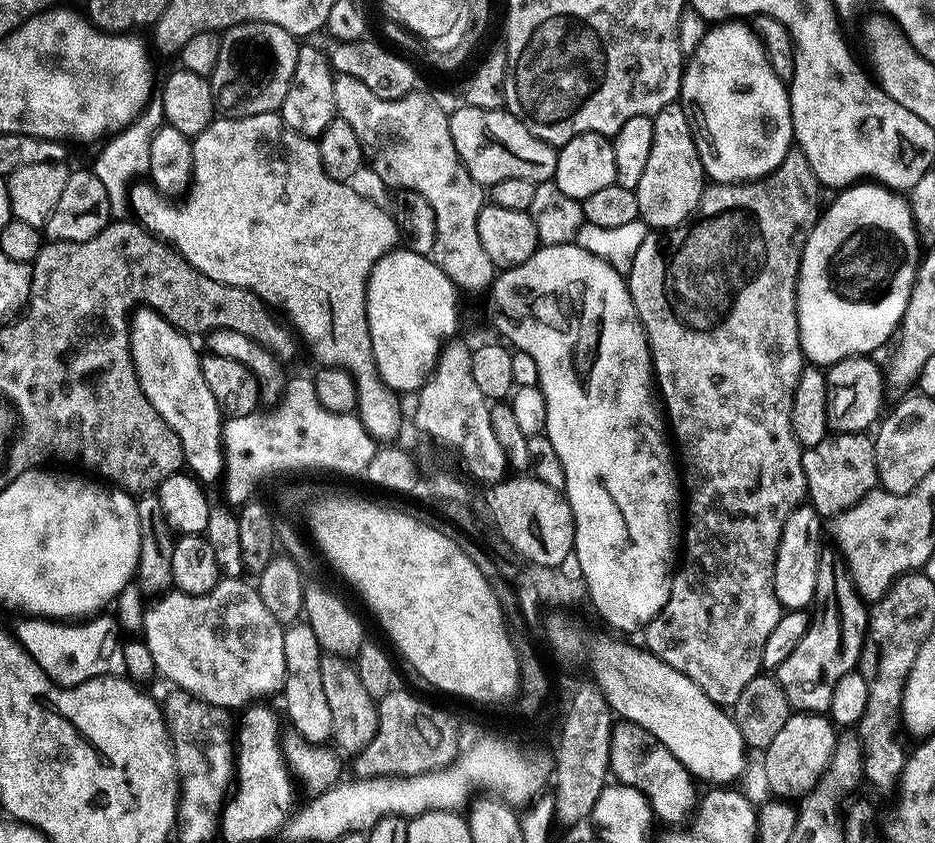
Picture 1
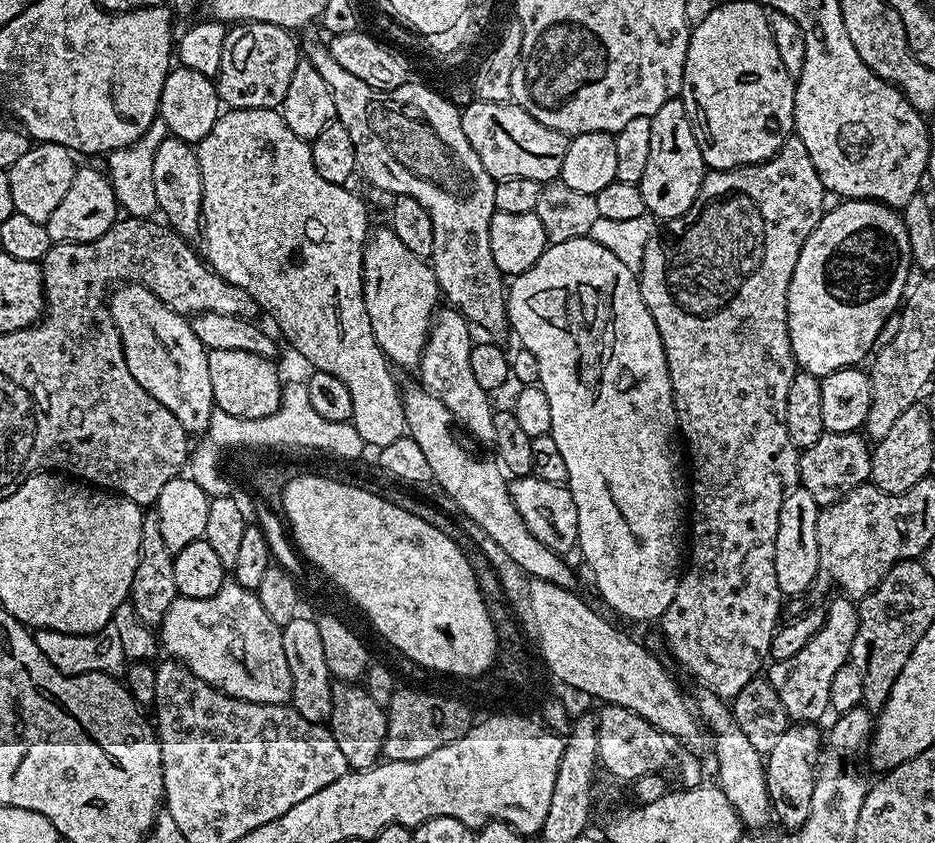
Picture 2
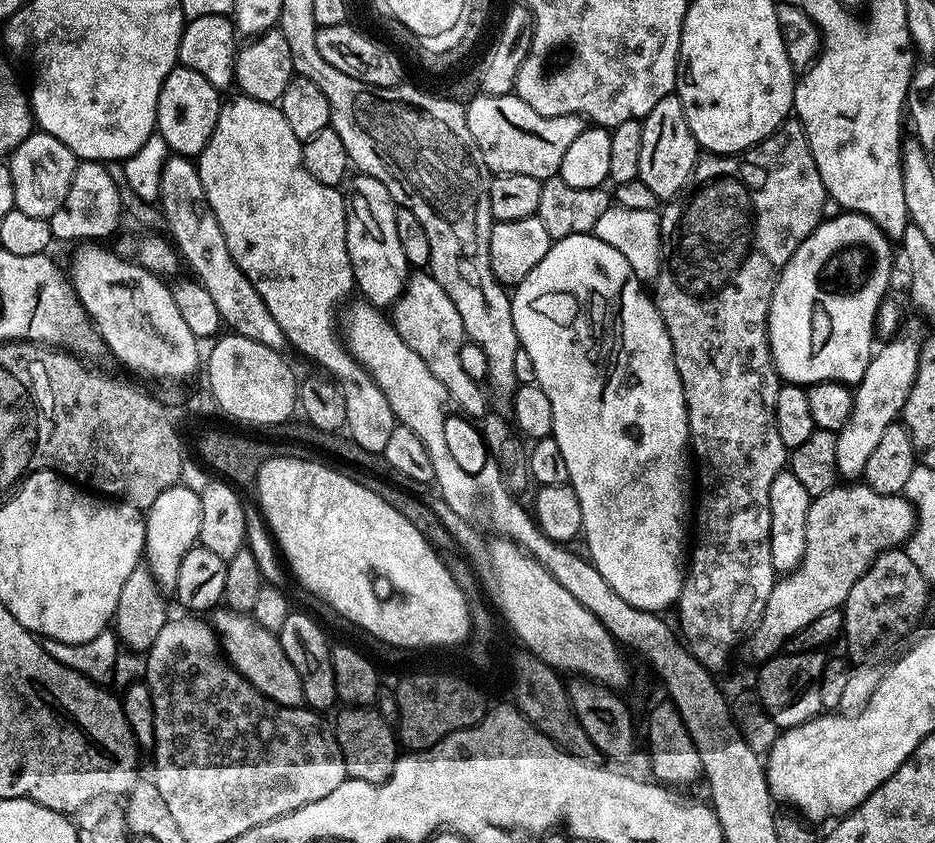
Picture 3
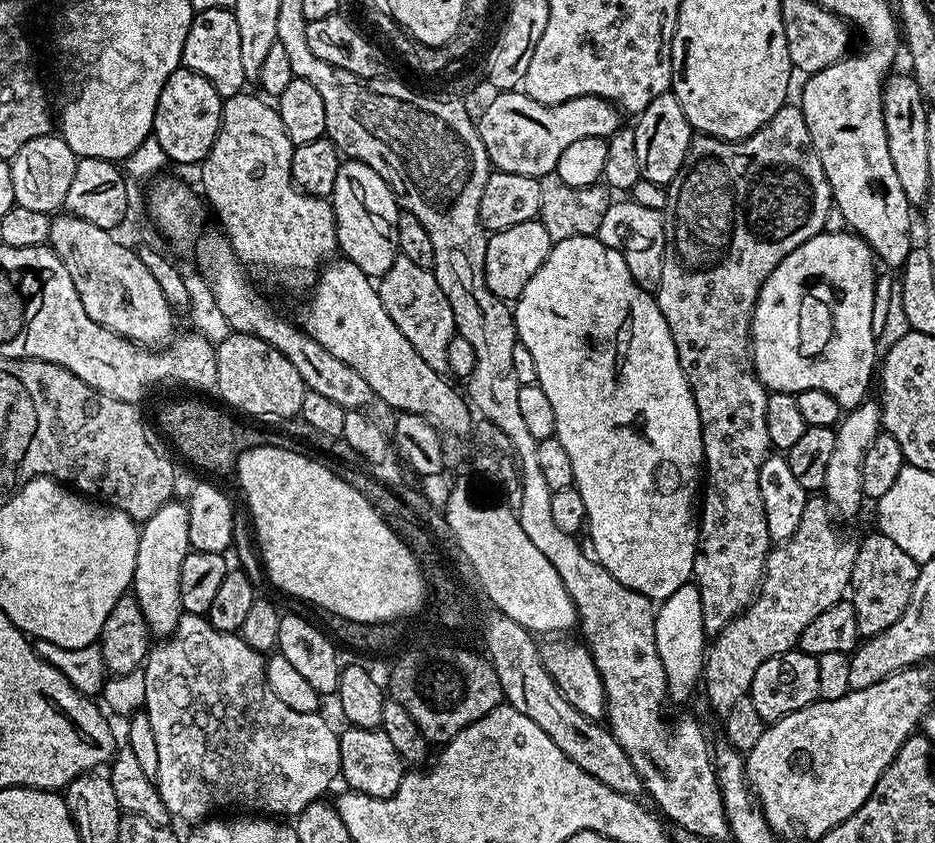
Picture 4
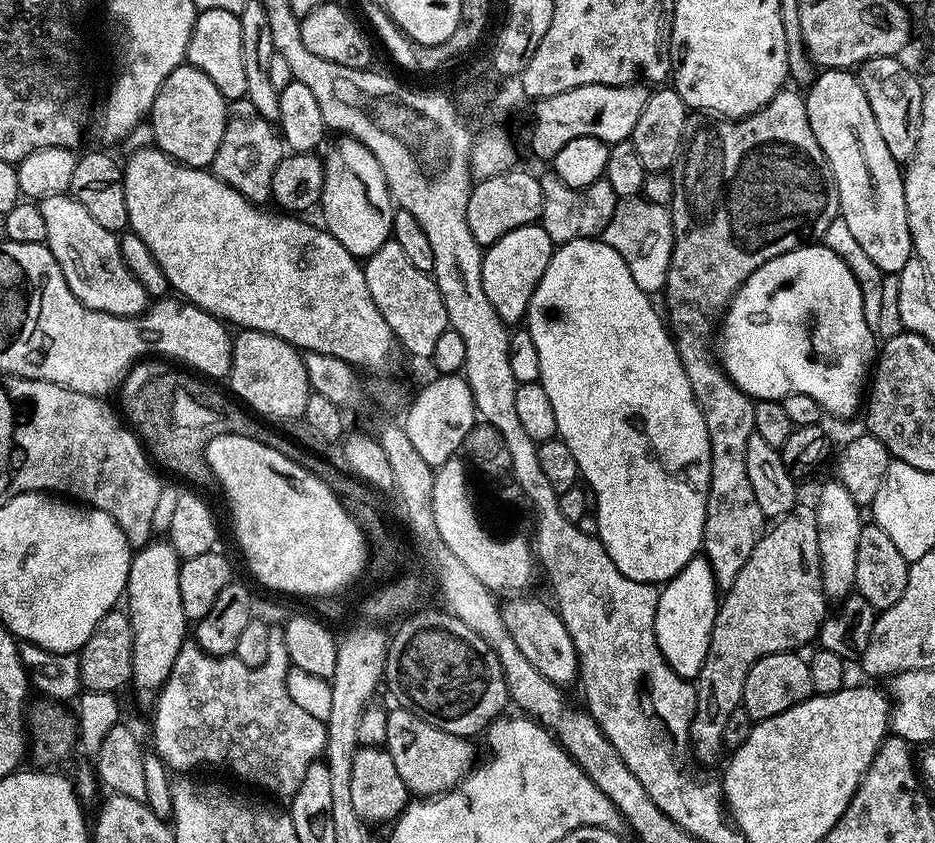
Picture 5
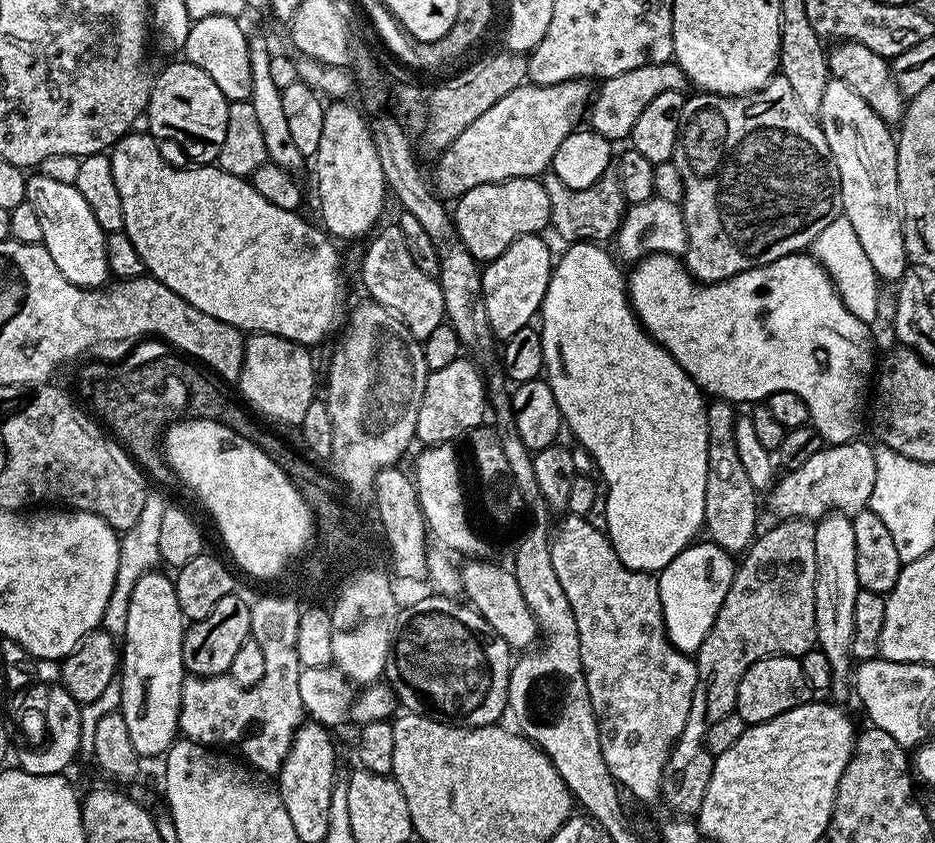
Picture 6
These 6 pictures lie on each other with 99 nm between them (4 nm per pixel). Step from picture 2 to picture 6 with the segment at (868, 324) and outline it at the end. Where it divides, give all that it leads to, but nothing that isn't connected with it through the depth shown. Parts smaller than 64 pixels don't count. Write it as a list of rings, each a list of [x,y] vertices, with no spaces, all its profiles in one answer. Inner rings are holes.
[[[791,252],[788,256],[778,258],[769,264],[751,268],[717,284],[703,286],[698,286],[697,281],[693,280],[683,263],[674,256],[666,254],[648,256],[633,268],[636,269],[633,270],[632,276],[630,272],[626,280],[628,299],[632,301],[632,309],[635,310],[641,326],[675,358],[678,366],[682,366],[682,370],[686,370],[686,374],[692,381],[700,385],[701,392],[709,397],[727,400],[733,405],[741,406],[740,404],[749,403],[748,405],[751,405],[753,402],[764,402],[776,392],[790,390],[790,394],[798,394],[798,398],[802,398],[802,402],[806,402],[811,427],[816,428],[821,438],[829,445],[851,444],[861,435],[860,427],[866,424],[866,401],[870,396],[870,385],[873,383],[874,369],[878,364],[877,357],[872,357],[873,329],[869,325],[863,324],[858,318],[854,318],[854,314],[850,314],[850,310],[846,310],[834,282],[828,277],[828,271],[811,254]]]

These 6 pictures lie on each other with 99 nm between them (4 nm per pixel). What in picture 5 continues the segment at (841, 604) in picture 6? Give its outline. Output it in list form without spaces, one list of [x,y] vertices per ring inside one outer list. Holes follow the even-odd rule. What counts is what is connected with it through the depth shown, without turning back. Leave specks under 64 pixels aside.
[[[832,478],[820,492],[820,497],[814,500],[816,509],[816,521],[818,522],[818,554],[820,555],[820,569],[822,570],[822,590],[829,601],[839,602],[845,600],[855,589],[854,566],[858,559],[858,534],[862,534],[866,520],[860,517],[861,505],[854,502],[850,490],[842,486],[840,481]]]

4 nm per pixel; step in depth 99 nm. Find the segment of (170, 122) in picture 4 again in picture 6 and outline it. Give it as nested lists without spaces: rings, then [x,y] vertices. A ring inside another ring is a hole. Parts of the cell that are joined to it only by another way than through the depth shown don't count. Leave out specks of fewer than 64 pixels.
[[[183,58],[177,60],[177,64],[168,64],[160,73],[155,73],[146,109],[150,120],[148,132],[157,141],[169,140],[177,144],[192,159],[189,161],[193,165],[208,166],[216,161],[222,141],[226,139],[226,114],[230,102],[222,90],[214,86],[206,70],[198,70],[198,66]]]

